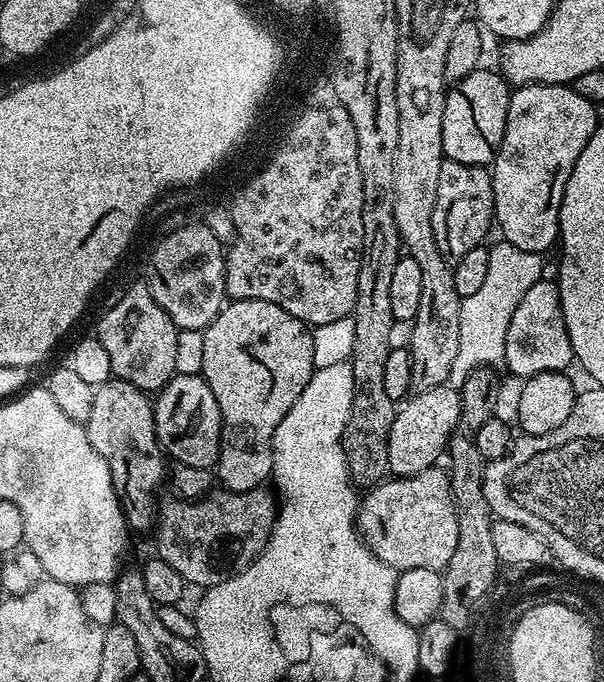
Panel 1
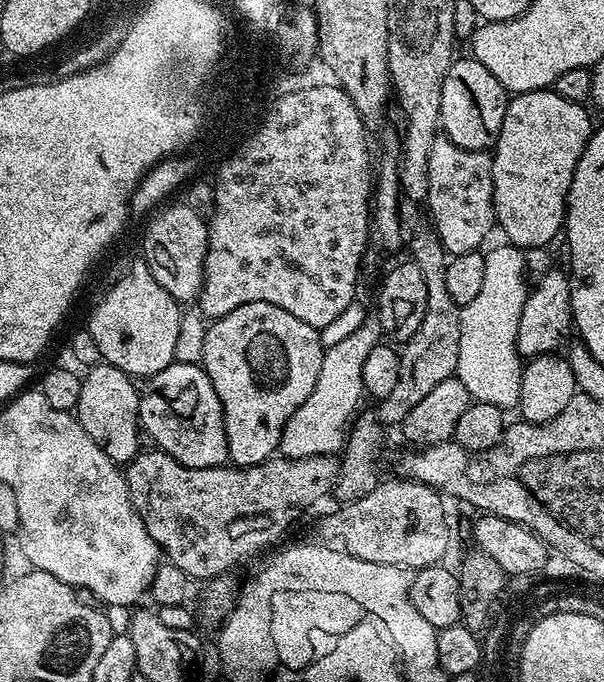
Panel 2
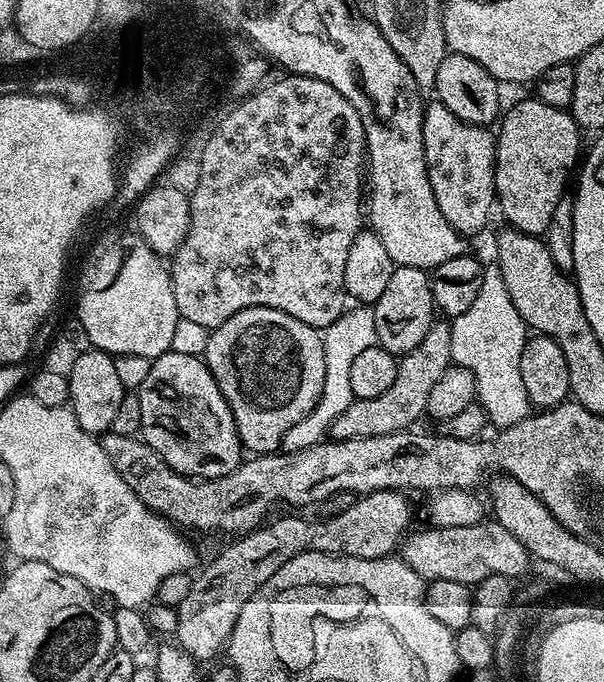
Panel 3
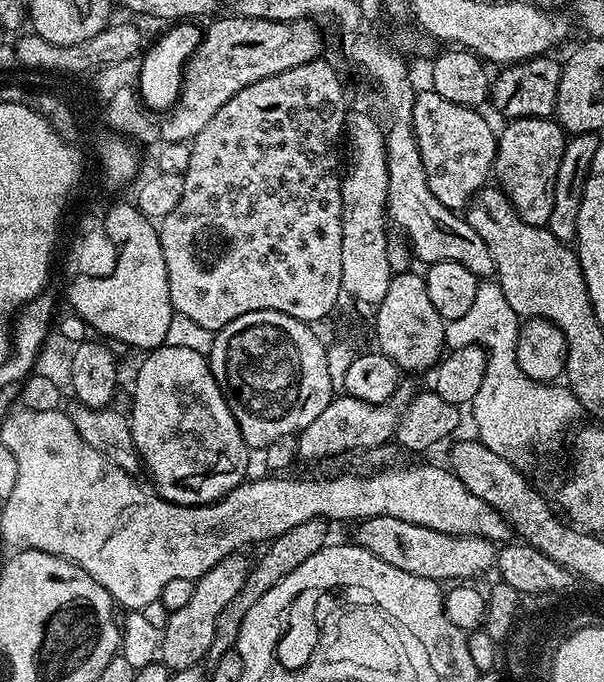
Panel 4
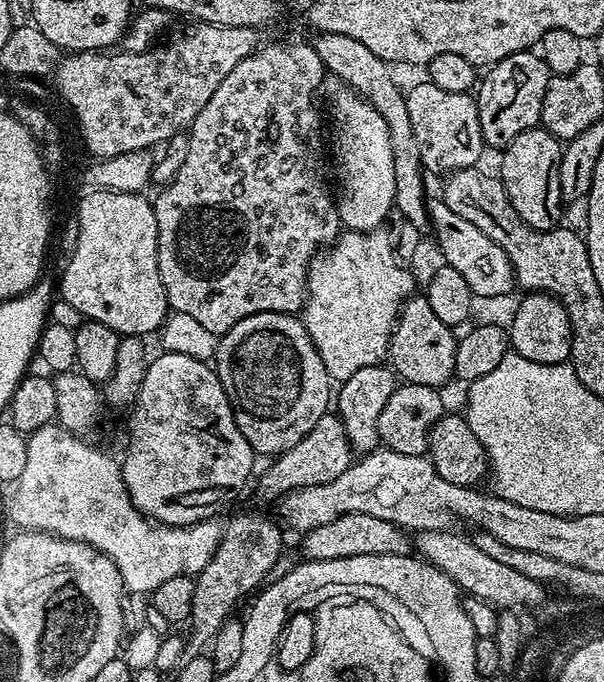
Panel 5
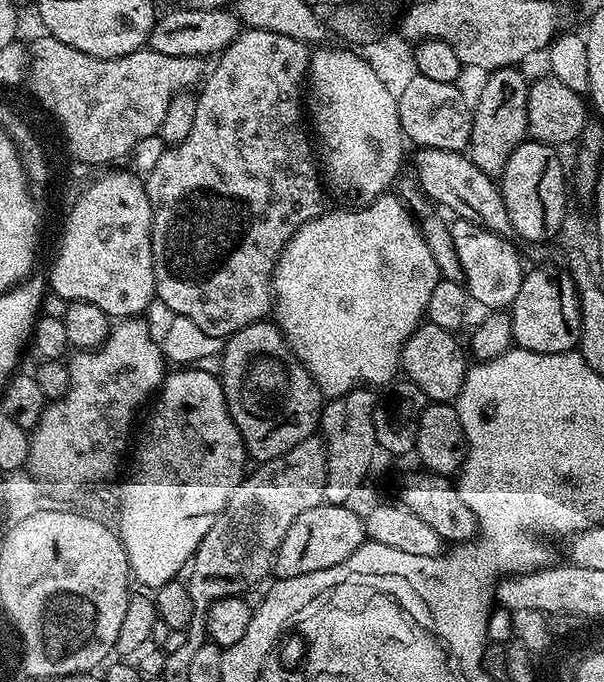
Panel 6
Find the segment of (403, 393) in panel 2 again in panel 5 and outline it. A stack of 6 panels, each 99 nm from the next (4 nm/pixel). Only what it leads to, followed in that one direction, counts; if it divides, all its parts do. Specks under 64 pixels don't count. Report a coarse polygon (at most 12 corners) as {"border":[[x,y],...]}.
{"border":[[339,415],[269,463],[273,498],[334,482],[354,453]]}

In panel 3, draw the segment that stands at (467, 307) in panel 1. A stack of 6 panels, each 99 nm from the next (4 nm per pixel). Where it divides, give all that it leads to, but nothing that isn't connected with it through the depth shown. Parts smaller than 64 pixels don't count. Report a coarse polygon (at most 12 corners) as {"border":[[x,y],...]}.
{"border":[[498,266],[451,317],[452,364],[474,374],[502,429],[534,405],[520,359],[530,332]]}

